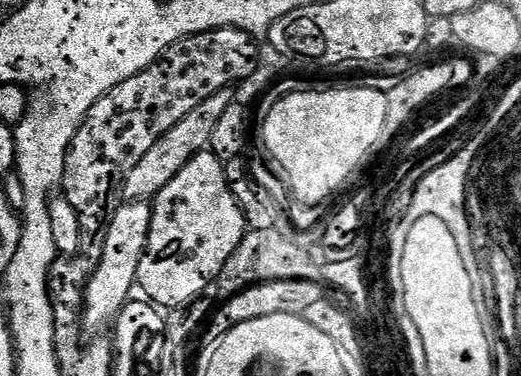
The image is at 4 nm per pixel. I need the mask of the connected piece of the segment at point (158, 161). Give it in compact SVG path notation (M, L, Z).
M233 87L220 90L212 94L212 98L200 102L200 106L195 106L185 118L180 118L180 122L176 122L176 126L172 126L172 130L168 130L168 134L164 134L164 138L160 138L160 142L156 142L156 146L152 146L148 154L144 154L144 158L140 158L140 162L136 162L132 170L128 170L122 183L122 196L127 201L149 201L157 196L160 190L164 190L164 186L172 182L172 178L176 178L180 170L184 170L184 166L188 166L192 157L207 151L210 147L212 130L216 130L216 122L220 122L220 117L227 112L228 106L236 102L234 91Z

